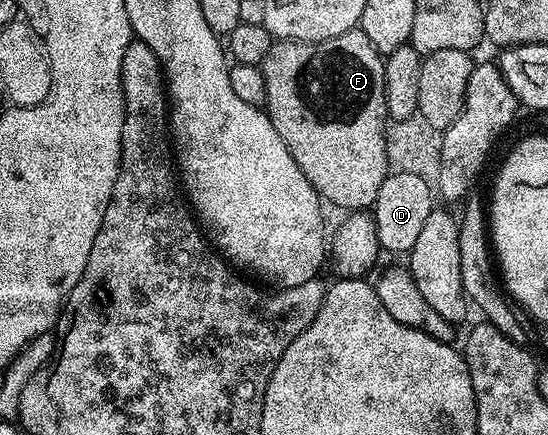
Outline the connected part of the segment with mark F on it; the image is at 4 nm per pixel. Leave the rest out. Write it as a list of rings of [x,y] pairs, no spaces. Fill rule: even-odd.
[[[361,27],[323,41],[275,40],[260,66],[266,88],[264,112],[272,127],[276,127],[276,135],[284,139],[284,147],[288,147],[292,159],[296,159],[296,167],[304,171],[304,179],[312,183],[319,198],[326,203],[331,201],[342,209],[350,209],[346,211],[369,210],[388,176],[385,66],[383,54],[372,47],[372,42]]]

